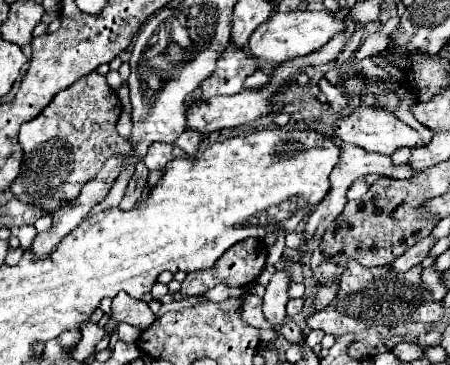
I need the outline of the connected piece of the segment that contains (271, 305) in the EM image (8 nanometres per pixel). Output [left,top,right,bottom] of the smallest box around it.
[264,271,290,323]

